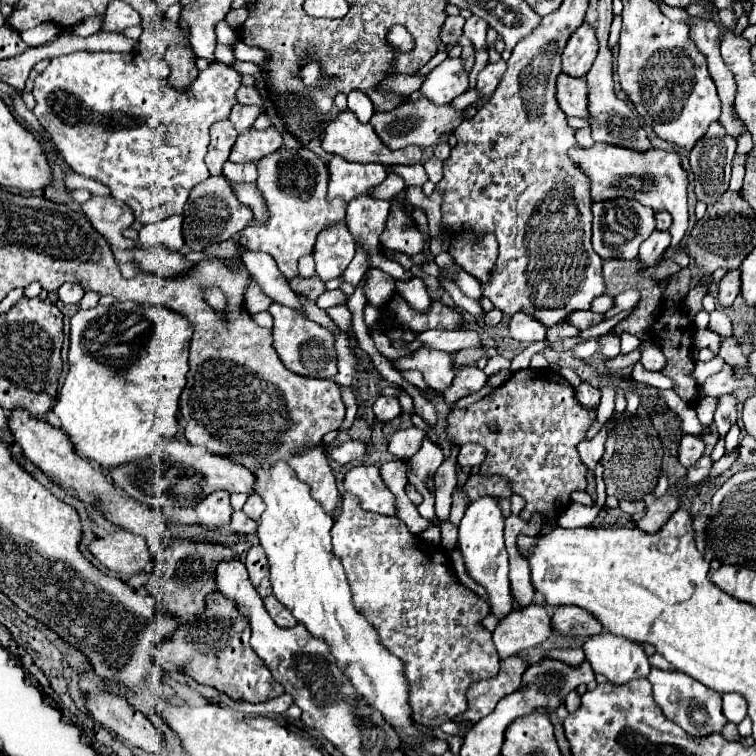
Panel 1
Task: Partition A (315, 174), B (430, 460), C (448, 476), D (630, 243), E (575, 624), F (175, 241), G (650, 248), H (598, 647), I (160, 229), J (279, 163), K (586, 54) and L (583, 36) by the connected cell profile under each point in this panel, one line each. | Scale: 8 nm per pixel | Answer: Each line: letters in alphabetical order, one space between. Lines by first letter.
A J
B
C
D
E
F I
G
H
K L

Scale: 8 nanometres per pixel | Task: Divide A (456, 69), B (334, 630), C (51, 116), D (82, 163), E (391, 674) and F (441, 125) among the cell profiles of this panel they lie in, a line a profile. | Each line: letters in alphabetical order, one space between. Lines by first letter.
A
B E
C D
F

